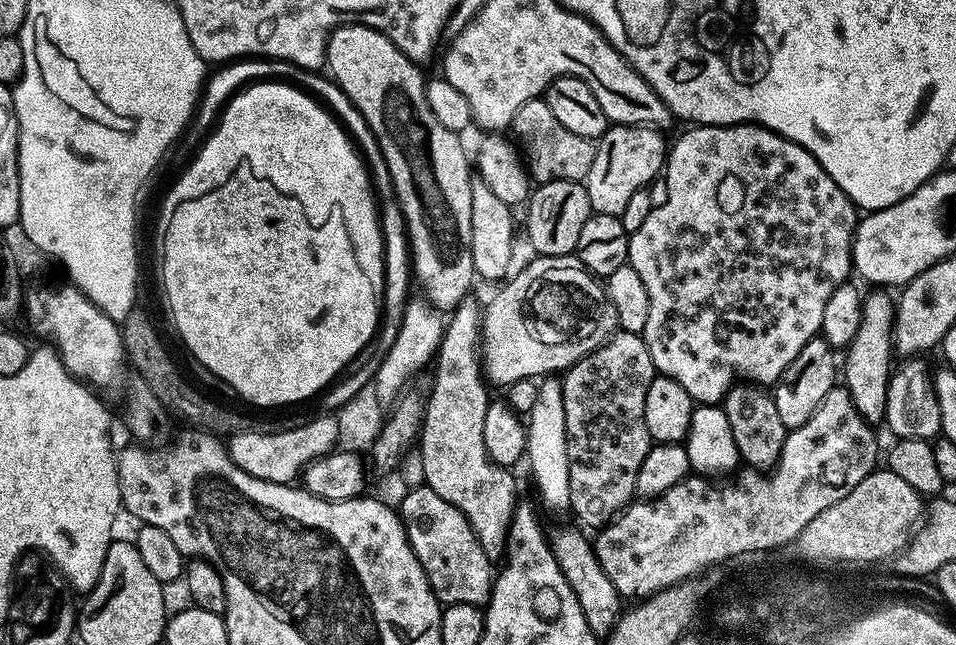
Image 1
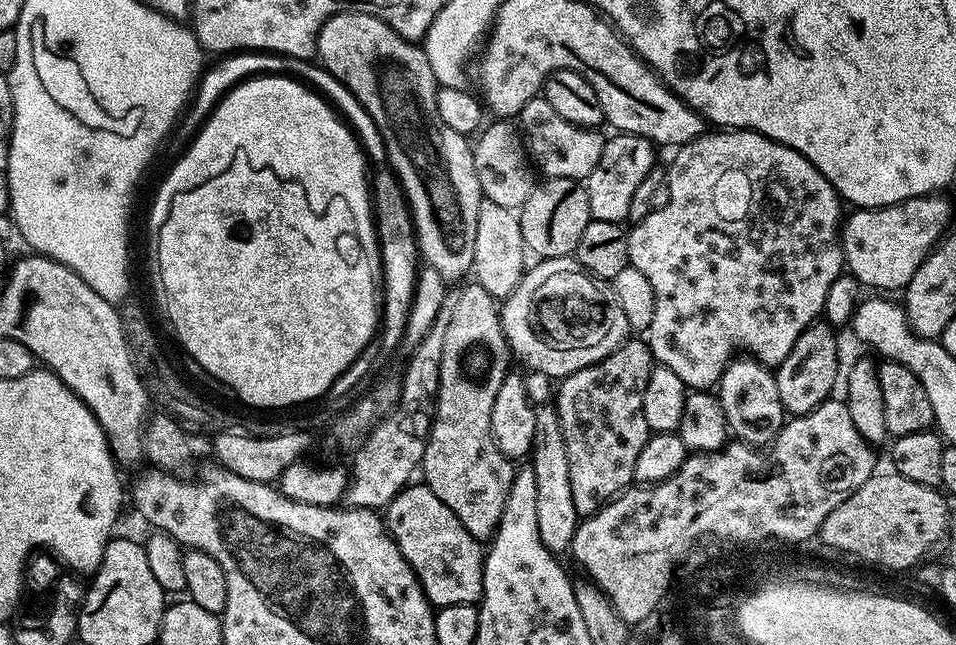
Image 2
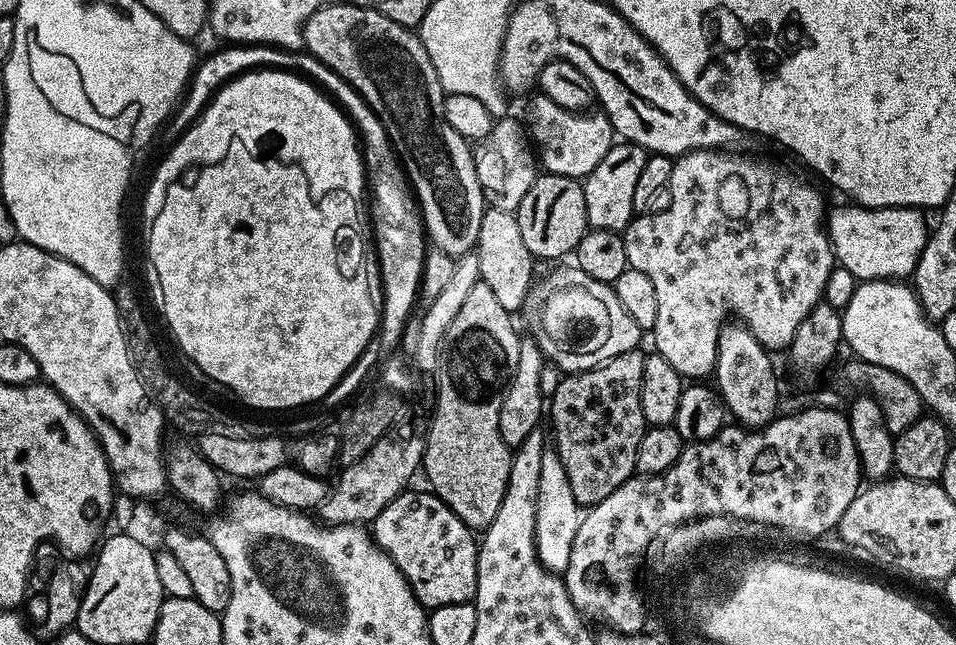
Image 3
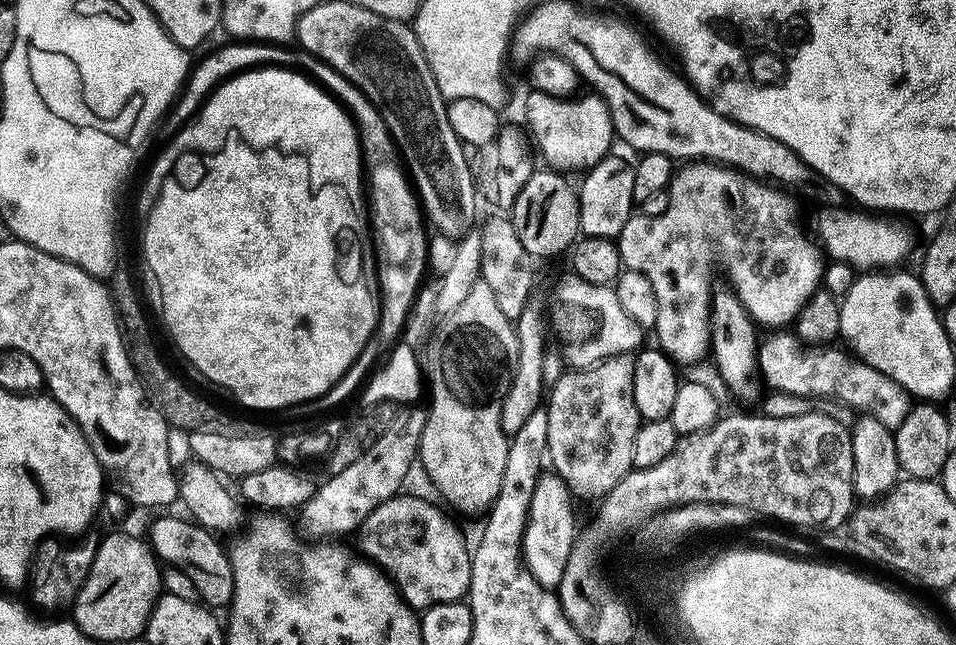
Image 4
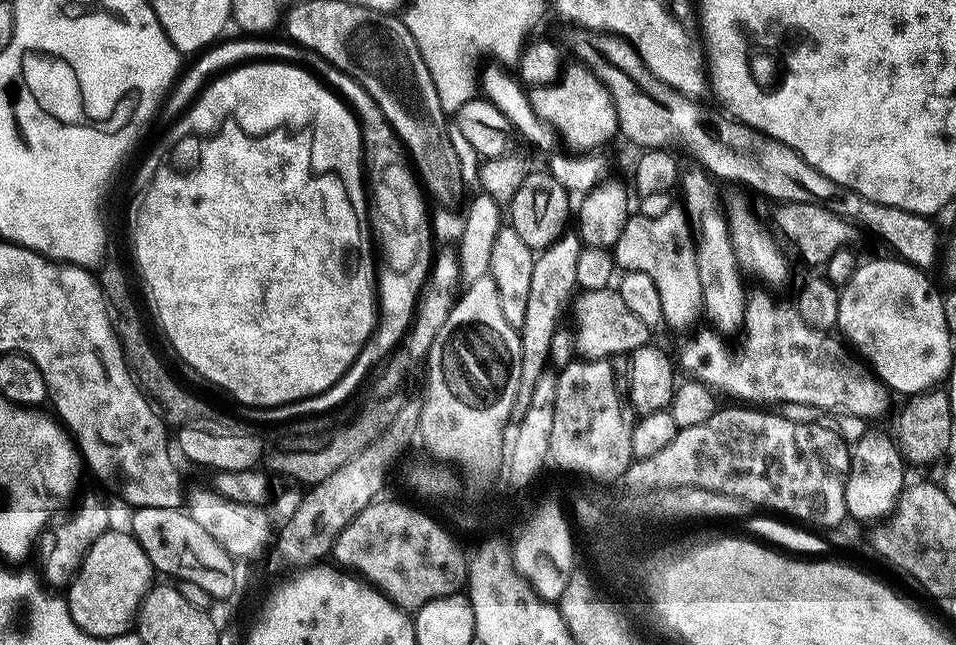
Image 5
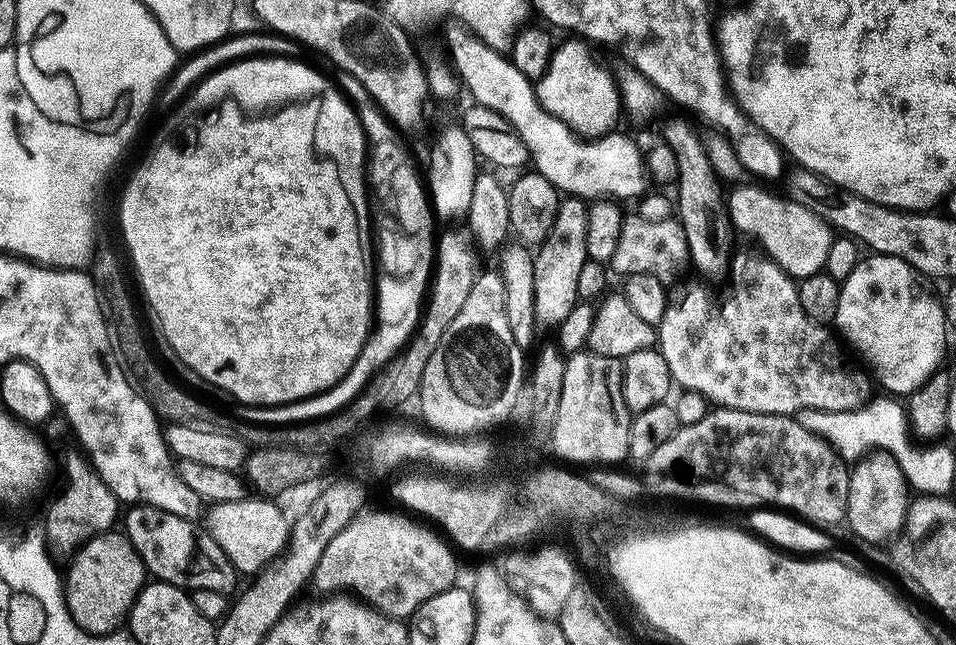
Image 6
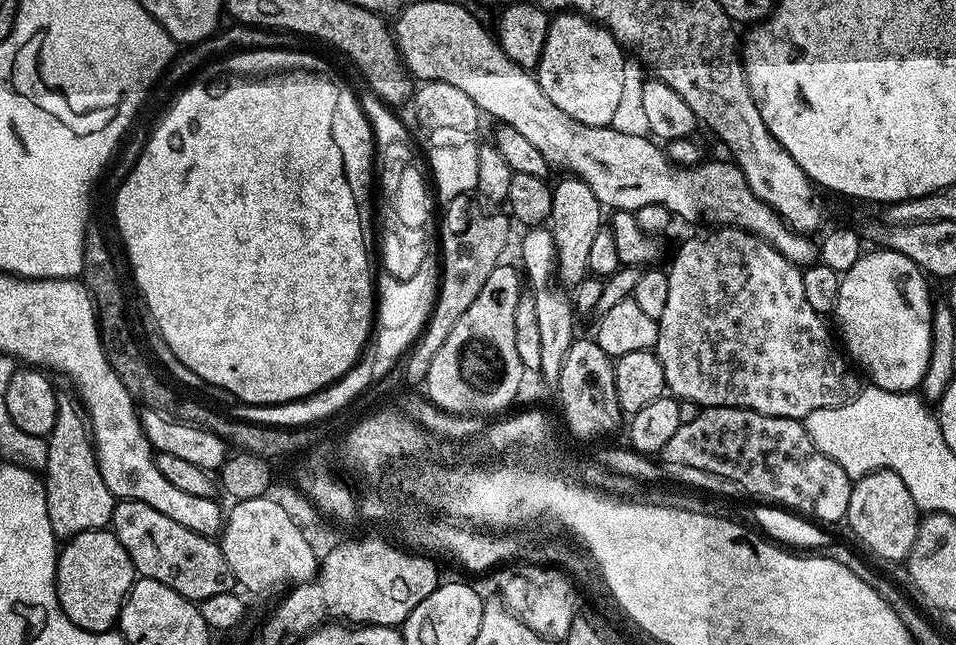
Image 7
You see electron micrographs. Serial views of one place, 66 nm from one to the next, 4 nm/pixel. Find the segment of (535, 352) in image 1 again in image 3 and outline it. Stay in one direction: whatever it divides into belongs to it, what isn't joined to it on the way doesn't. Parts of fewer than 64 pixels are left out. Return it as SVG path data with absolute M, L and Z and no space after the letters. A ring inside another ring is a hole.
M575 266L556 268L549 276L544 276L541 280L539 277L530 289L526 312L532 315L531 335L540 348L541 356L545 361L555 364L564 374L590 371L616 355L641 347L642 330L638 322L634 322L634 318L630 318L630 314L622 310L622 302L618 302L615 287L592 280L582 269Z

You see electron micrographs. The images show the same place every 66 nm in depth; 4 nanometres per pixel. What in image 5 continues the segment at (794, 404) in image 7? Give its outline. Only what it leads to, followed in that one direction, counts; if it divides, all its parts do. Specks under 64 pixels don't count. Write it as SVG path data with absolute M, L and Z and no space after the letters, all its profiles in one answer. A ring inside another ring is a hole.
M757 291L753 296L751 293L747 297L744 305L742 325L744 345L741 346L740 352L736 352L732 356L731 350L724 345L725 337L719 331L700 332L697 336L690 337L680 348L678 368L681 373L688 372L684 374L687 374L691 379L707 384L717 393L725 392L726 395L736 399L733 401L743 402L748 406L805 404L808 408L821 408L824 412L840 412L839 414L844 416L869 418L868 416L883 414L888 406L890 389L868 367L867 363L857 359L839 339L836 341L832 334L809 326L802 320L798 310L791 303L776 304L775 298L777 297L771 291Z

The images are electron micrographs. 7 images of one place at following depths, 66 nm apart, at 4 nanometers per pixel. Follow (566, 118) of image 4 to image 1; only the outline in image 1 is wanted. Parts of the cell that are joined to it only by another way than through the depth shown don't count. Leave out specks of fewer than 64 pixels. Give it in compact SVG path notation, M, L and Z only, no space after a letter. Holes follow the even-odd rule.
M543 98L526 102L526 106L522 106L518 114L514 114L511 131L516 132L515 139L526 161L528 175L537 185L551 180L583 181L587 177L590 166L594 162L595 143L586 138L578 138L578 134L566 130L566 126L562 126L562 122L554 118L550 106Z

